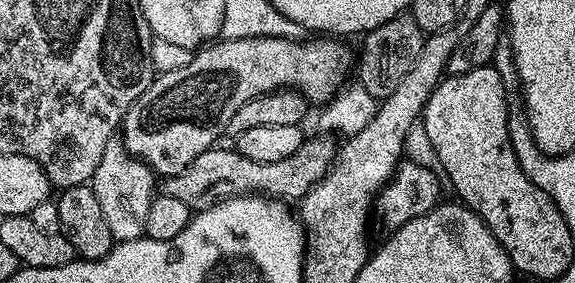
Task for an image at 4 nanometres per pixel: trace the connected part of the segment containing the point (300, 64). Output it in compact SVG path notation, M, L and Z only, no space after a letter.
M307 36L302 40L293 38L223 38L222 40L212 41L210 44L204 45L202 48L192 53L189 64L185 64L185 68L173 68L173 72L165 72L159 74L151 83L149 88L145 88L143 95L134 102L129 109L127 115L123 117L123 125L121 127L121 141L127 150L134 154L135 157L147 163L156 175L168 178L174 174L180 174L189 164L193 164L193 160L197 160L197 156L201 156L201 152L212 149L216 145L215 142L219 137L224 137L227 126L233 120L233 116L237 116L237 108L241 108L241 104L245 104L249 100L253 100L262 94L272 94L275 90L297 90L308 103L326 104L331 101L339 91L343 90L347 81L347 73L353 70L353 50L346 46L346 41L340 40L335 36Z

